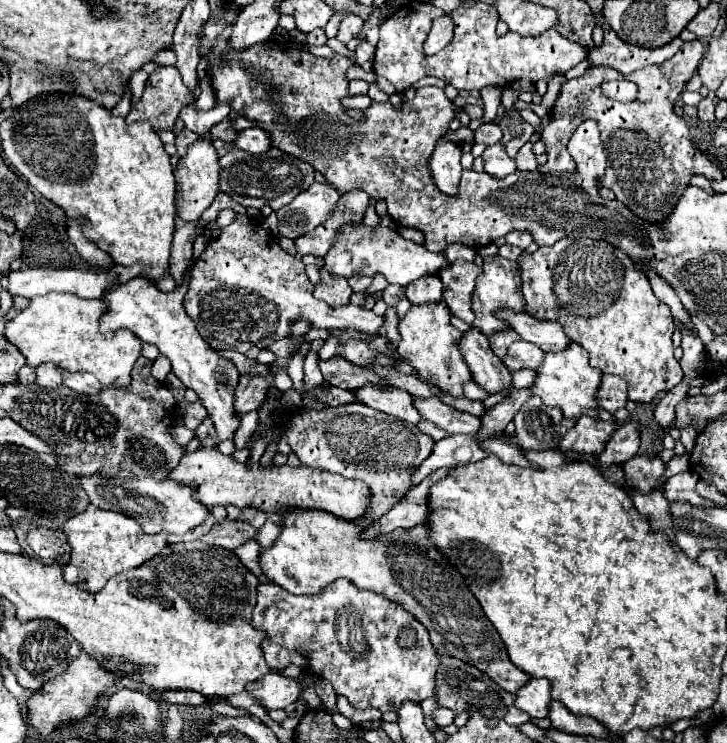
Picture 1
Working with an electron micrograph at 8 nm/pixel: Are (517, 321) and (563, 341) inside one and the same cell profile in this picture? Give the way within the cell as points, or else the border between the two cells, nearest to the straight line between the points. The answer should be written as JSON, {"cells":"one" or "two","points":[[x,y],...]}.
{"cells":"one","points":[[546,339]]}

